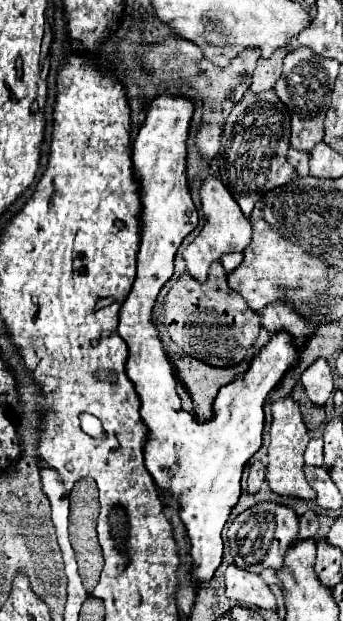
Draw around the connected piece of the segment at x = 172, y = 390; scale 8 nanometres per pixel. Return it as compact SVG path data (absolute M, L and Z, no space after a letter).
M162 92L148 104L146 122L142 124L136 140L134 140L134 174L140 182L140 198L142 198L142 234L140 234L140 252L138 252L138 270L136 280L132 284L132 292L124 300L120 314L118 314L118 334L128 346L128 362L126 362L126 376L136 388L140 398L140 418L148 428L148 440L144 446L146 454L146 468L152 474L154 482L160 488L162 500L176 498L180 502L180 518L188 530L188 538L192 544L192 572L198 576L198 582L210 580L214 570L222 562L222 528L230 518L232 508L240 498L240 476L244 464L252 454L258 452L262 444L262 428L264 428L264 400L270 390L280 382L284 372L292 368L298 360L298 348L294 346L294 338L286 332L278 332L270 336L270 342L260 350L260 354L252 360L250 368L242 378L236 378L230 386L224 386L218 392L214 402L214 418L210 422L196 422L192 414L182 410L180 396L176 392L176 380L168 356L164 352L162 340L154 328L152 308L162 286L170 280L174 272L174 256L182 244L182 240L196 228L198 212L190 198L188 180L186 180L186 140L188 130L194 114L194 102L180 94Z

